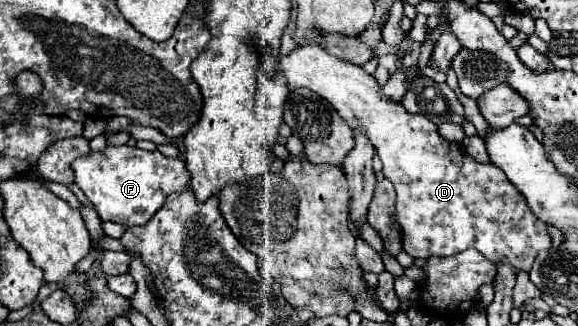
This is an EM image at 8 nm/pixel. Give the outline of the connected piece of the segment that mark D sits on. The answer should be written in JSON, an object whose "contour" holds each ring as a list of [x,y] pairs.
{"contour":[[[321,45],[313,47],[297,47],[287,57],[273,59],[271,51],[261,53],[263,67],[267,75],[275,75],[281,71],[285,79],[289,81],[289,89],[311,89],[323,99],[327,99],[343,121],[351,129],[363,129],[369,141],[373,143],[379,159],[383,161],[383,175],[395,185],[397,191],[397,221],[403,229],[403,249],[413,259],[429,259],[433,255],[437,257],[449,257],[455,255],[455,251],[463,251],[467,247],[477,249],[481,255],[485,255],[489,261],[499,265],[503,259],[509,261],[509,265],[517,271],[531,269],[535,257],[539,251],[551,247],[551,237],[543,221],[539,221],[529,209],[521,193],[509,183],[505,173],[495,165],[483,165],[477,163],[471,155],[461,151],[459,143],[445,141],[437,133],[437,125],[427,121],[423,115],[411,115],[403,109],[401,103],[395,103],[391,97],[381,93],[381,85],[375,81],[373,75],[365,73],[363,67],[347,63],[339,57],[329,55]]]}

